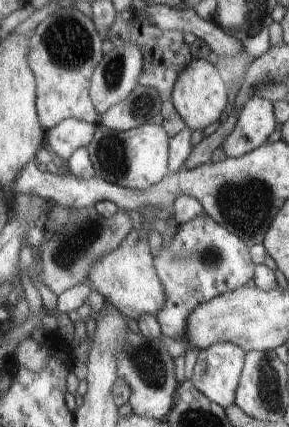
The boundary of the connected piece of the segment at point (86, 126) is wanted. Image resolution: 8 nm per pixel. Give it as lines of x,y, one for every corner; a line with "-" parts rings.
70,118
49,131
47,142
64,161
68,161
84,147
89,146
96,138
100,125
90,121

